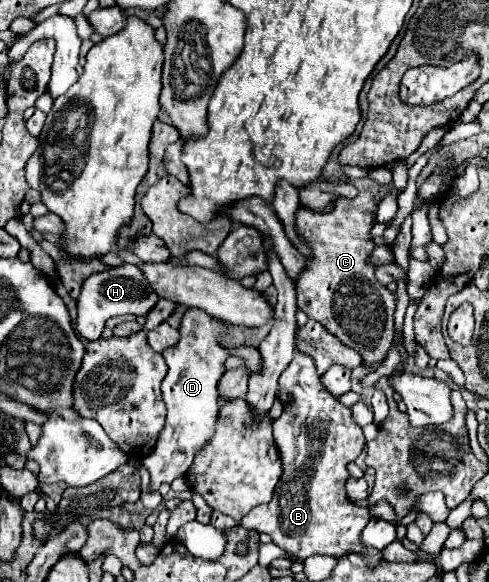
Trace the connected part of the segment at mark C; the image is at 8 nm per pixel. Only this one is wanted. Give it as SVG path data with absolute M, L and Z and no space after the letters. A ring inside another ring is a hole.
M360 192L352 200L338 198L334 210L328 214L310 210L296 212L296 226L314 252L314 258L306 260L306 270L296 282L298 308L306 312L308 318L320 322L344 346L356 350L364 366L382 362L394 336L394 292L378 284L374 266L368 264L368 256L374 250L370 242L374 210L372 194Z

